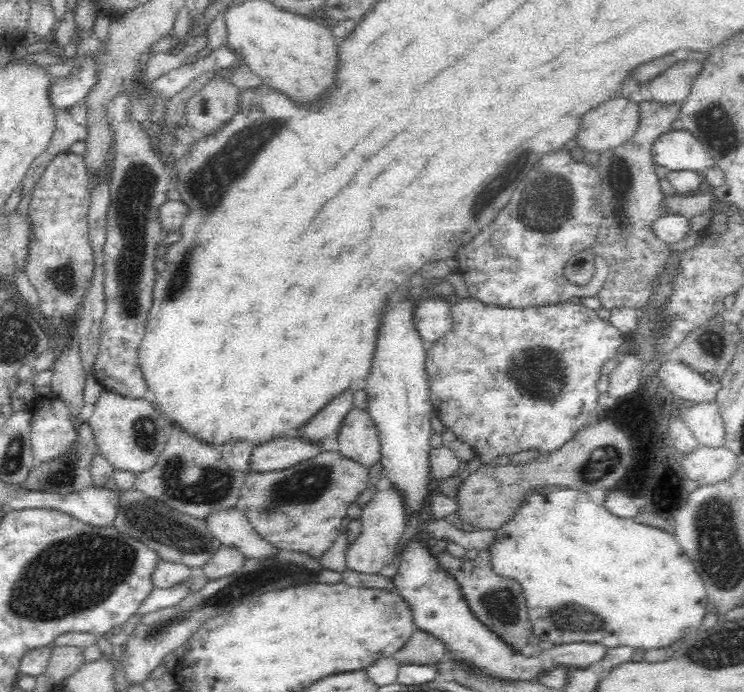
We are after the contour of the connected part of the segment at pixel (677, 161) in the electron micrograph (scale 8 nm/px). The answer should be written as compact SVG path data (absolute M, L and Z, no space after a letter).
M668 130L652 145L653 162L674 170L702 170L713 166L714 160L703 144L689 131Z

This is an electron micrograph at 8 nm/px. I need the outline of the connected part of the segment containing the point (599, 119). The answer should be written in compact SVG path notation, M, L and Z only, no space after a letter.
M616 95L607 99L598 106L587 110L581 116L581 125L576 134L576 144L584 150L599 151L608 150L628 142L638 130L641 121L642 102L628 99L624 95Z

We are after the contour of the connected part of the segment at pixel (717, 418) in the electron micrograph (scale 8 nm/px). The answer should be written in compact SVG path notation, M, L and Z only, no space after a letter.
M716 402L690 405L681 417L703 447L725 446L727 441L725 422Z

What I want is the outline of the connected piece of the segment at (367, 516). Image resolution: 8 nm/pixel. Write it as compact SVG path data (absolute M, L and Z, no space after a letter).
M391 488L377 491L368 504L362 507L360 524L362 530L352 544L348 544L345 553L346 567L360 573L379 573L392 561L396 561L398 543L404 534L407 519L403 513L403 500Z

